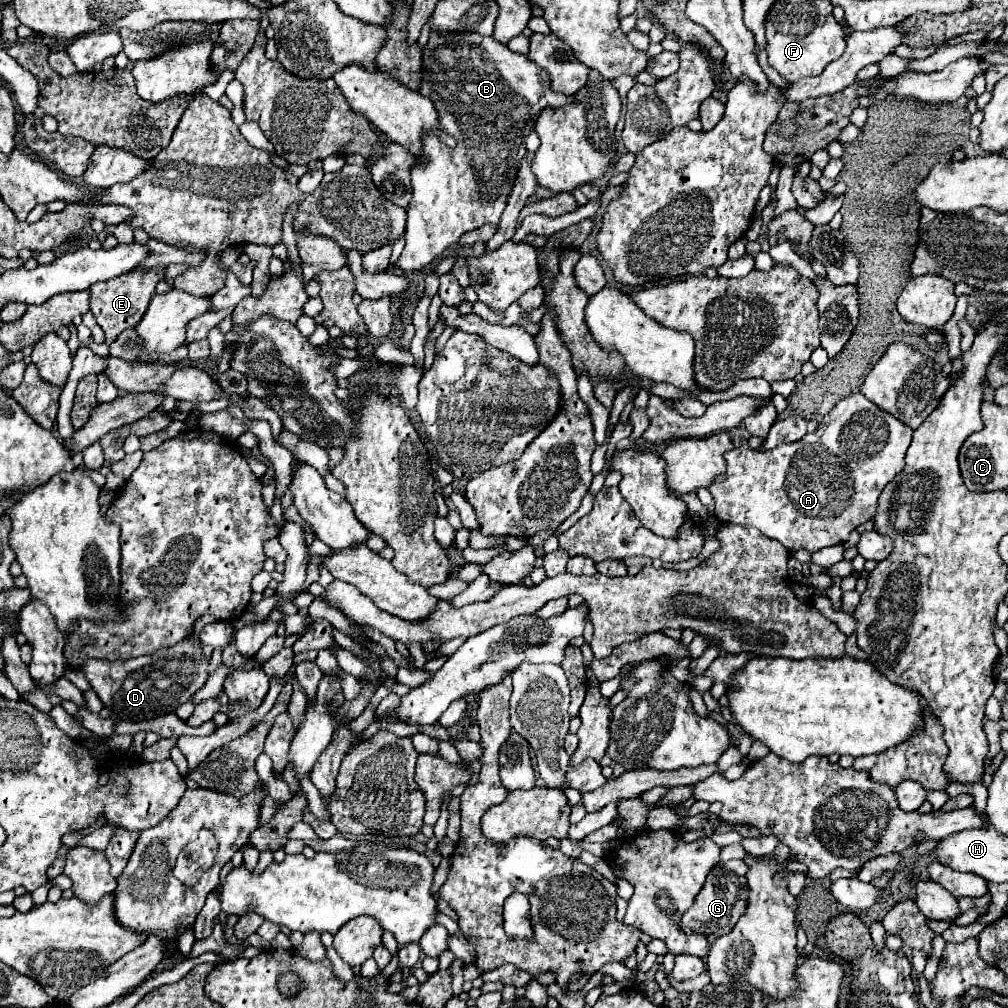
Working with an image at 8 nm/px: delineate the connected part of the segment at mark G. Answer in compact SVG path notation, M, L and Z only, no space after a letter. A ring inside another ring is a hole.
M726 861L712 867L710 875L702 891L696 895L696 903L682 915L682 931L684 933L706 933L712 937L726 935L736 921L742 917L744 907L748 907L748 881L746 881L748 865L744 861Z

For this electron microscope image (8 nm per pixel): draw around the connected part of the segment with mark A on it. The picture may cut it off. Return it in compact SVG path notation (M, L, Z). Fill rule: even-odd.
M852 393L840 399L834 409L826 413L814 433L796 443L778 445L776 449L764 453L744 447L734 447L730 453L724 453L726 471L720 473L720 477L716 477L716 481L708 487L716 501L716 517L722 523L752 525L766 537L780 541L790 553L798 549L814 553L828 545L840 545L848 539L856 525L874 517L878 495L904 467L904 455L912 441L912 433L914 431L908 425L864 399L862 393Z

